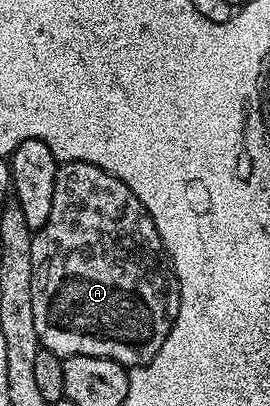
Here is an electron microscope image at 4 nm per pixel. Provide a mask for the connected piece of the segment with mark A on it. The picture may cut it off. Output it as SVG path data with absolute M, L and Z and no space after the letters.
M69 162L59 164L57 178L53 186L53 210L49 210L49 222L41 226L31 237L31 269L33 270L33 326L37 326L37 338L40 345L49 349L60 358L68 356L96 356L109 358L113 362L126 366L128 369L148 364L155 357L157 350L165 342L173 322L177 318L177 310L181 306L181 282L176 277L174 267L163 249L163 240L157 234L157 226L153 218L145 210L145 206L113 174L93 166L89 162Z

